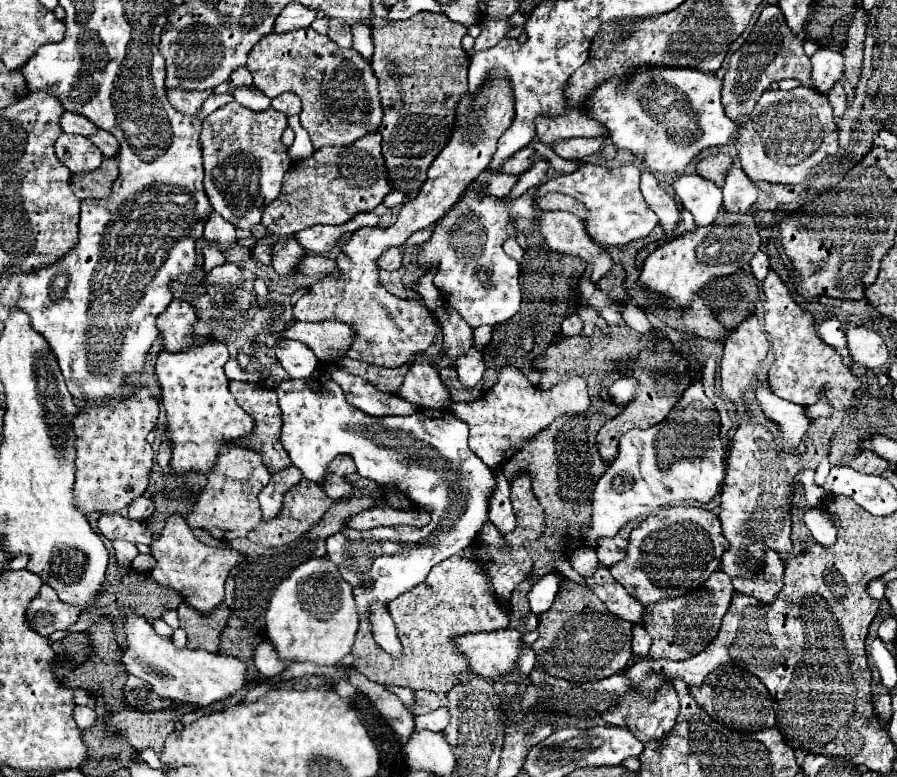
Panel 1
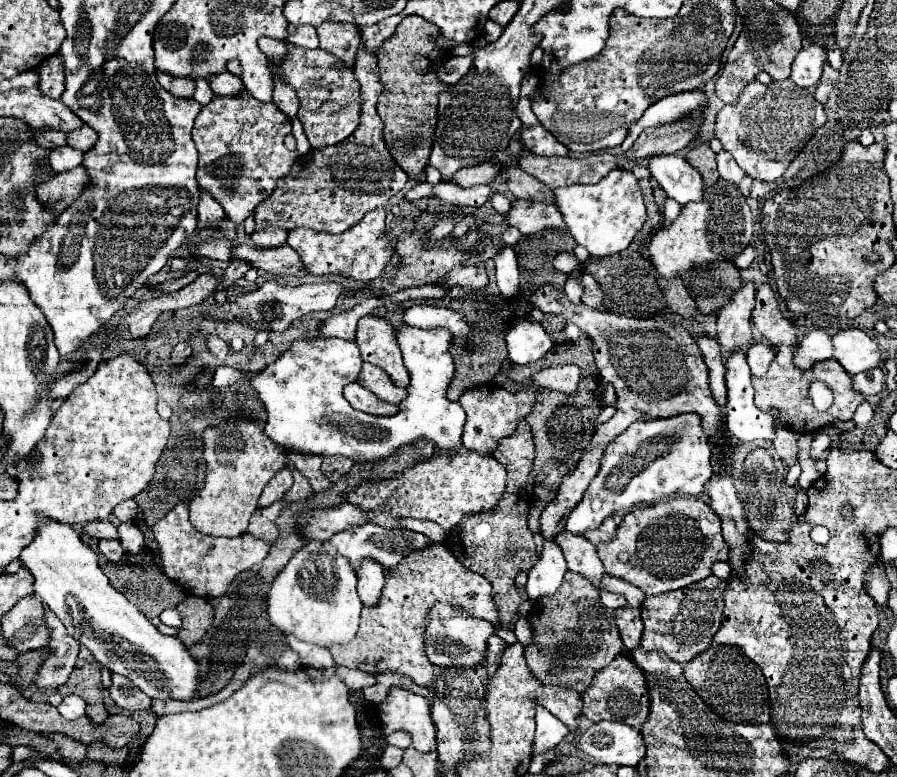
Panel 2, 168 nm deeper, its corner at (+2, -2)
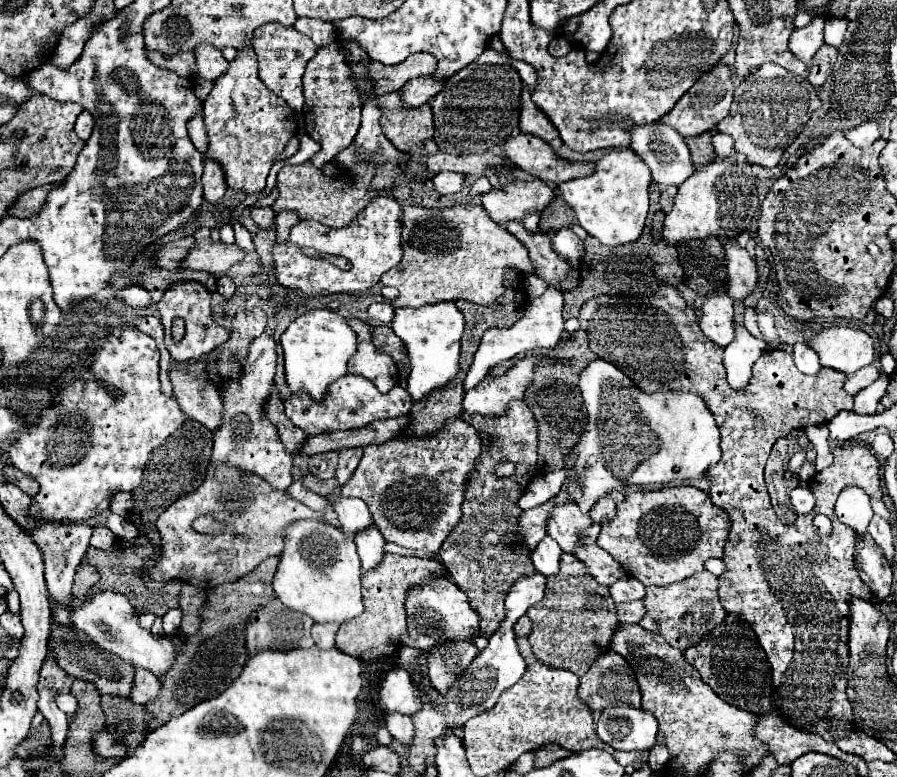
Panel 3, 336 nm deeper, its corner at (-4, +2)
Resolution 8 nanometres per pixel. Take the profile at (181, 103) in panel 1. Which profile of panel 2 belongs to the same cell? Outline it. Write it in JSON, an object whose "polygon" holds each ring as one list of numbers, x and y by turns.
{"polygon":[[157,71,157,81,177,97,191,97,195,89,195,81,191,77,175,77,165,71]]}

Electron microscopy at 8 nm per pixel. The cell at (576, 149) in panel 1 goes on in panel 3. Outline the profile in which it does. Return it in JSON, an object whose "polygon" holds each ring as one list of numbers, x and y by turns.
{"polygon":[[523,87,523,95,521,95,521,119,519,119,519,127,521,127,523,133,541,137,553,149,563,147,559,131,551,125,547,115,531,101,531,93,527,91,527,87]]}

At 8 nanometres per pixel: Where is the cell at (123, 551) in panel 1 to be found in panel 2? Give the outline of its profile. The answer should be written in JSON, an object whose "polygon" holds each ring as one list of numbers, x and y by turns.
{"polygon":[[99,539,99,545,97,545,99,553,103,553,109,561,119,561,123,557,123,547,117,539]]}

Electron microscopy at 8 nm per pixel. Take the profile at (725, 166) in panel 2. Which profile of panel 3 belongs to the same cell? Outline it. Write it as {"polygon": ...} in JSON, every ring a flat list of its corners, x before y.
{"polygon":[[715,133,713,135,713,147,715,147,717,159,727,159,727,157,735,155,735,145,733,145,733,141,731,141,729,135]]}

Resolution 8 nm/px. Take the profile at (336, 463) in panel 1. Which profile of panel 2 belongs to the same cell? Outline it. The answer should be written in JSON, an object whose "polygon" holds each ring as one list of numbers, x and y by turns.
{"polygon":[[325,457,323,459,323,465,321,465,321,471,323,475,329,479,329,481,339,481,349,469,353,467,353,461,347,459,347,457]]}

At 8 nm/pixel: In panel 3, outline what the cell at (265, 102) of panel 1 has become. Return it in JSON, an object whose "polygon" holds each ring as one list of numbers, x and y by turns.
{"polygon":[[199,45,195,49,197,57,197,69,199,75,207,81,215,81,215,77,221,77,229,69,229,61,223,57,223,53,211,45]]}

